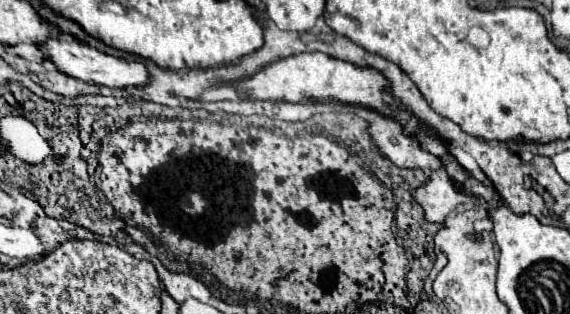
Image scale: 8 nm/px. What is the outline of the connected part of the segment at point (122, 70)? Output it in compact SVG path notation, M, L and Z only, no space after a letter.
M53 34L45 42L37 44L37 48L41 50L41 54L49 62L53 62L57 66L57 70L61 74L71 76L71 78L77 78L77 80L83 80L83 82L103 84L103 86L109 86L109 88L125 88L125 86L143 86L149 80L147 70L145 70L145 66L141 62L127 62L127 60L121 60L121 58L103 54L103 52L95 50L95 48L89 48L89 46L77 42L77 40L67 38L65 34L63 36Z

